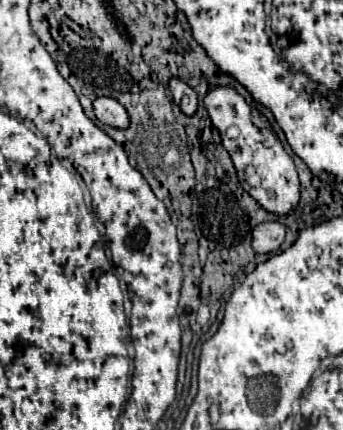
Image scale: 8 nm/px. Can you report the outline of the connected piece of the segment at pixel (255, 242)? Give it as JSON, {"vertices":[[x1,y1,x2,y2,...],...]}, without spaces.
{"vertices":[[264,221,254,229,252,235,252,247,256,253,272,253,284,243,286,227,280,221]]}

